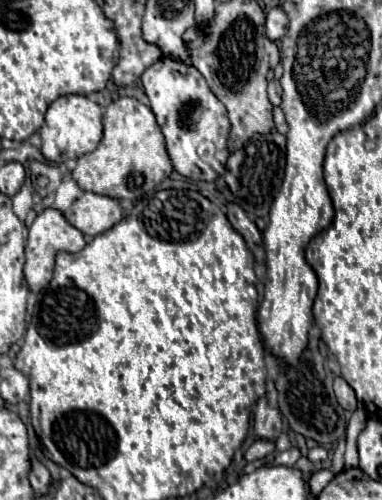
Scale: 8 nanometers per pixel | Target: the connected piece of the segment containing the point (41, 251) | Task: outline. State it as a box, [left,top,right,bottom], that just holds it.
[25,209,85,293]

